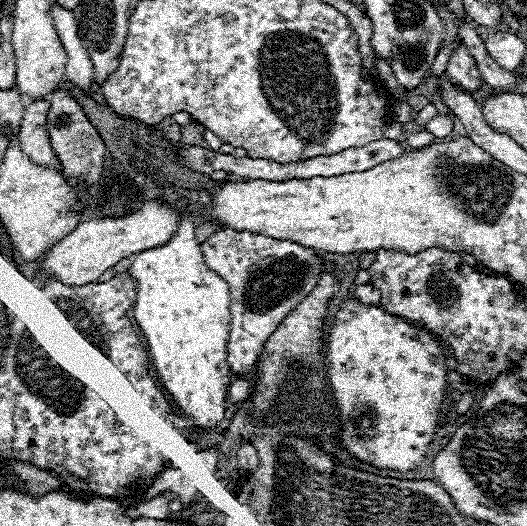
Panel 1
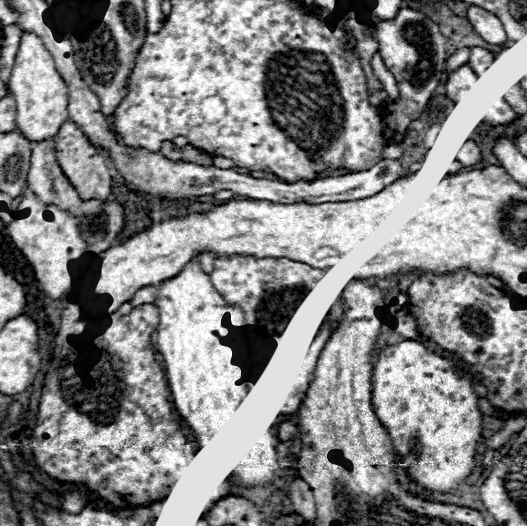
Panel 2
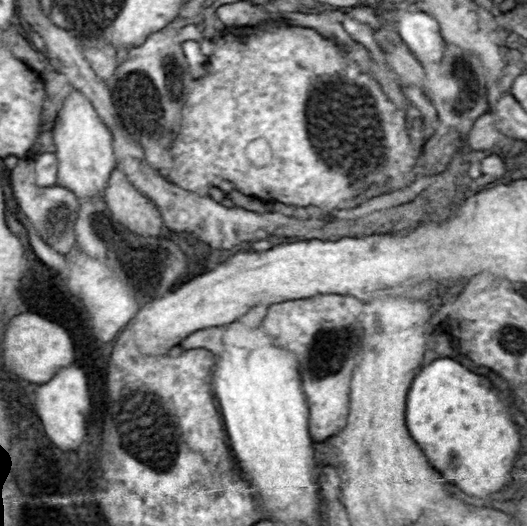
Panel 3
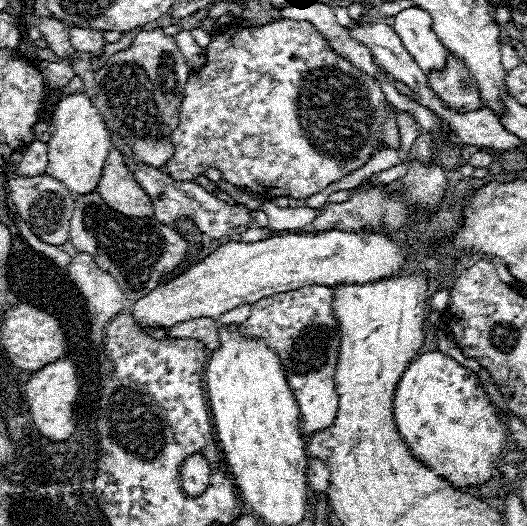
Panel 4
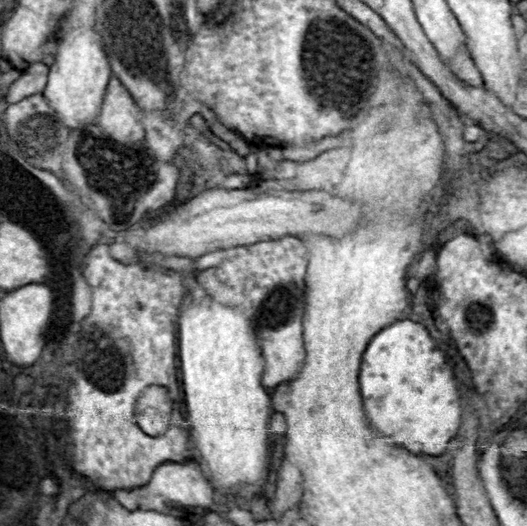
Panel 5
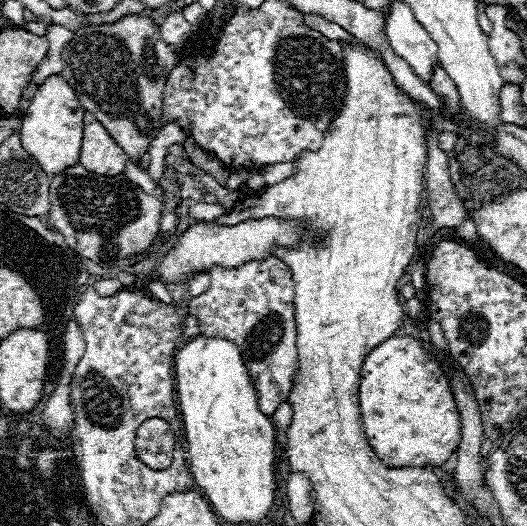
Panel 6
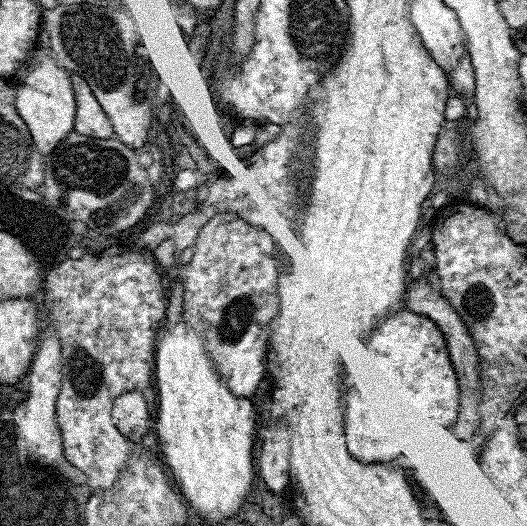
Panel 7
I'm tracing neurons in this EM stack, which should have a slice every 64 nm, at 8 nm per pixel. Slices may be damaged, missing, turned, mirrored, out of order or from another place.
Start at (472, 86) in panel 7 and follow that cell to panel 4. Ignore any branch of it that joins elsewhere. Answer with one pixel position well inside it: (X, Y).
(456, 86)

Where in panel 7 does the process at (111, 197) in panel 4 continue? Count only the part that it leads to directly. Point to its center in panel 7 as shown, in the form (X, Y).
(91, 121)

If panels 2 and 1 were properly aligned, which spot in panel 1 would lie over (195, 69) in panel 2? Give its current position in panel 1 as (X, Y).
(191, 43)

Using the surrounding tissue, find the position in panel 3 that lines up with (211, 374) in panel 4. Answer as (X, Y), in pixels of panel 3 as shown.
(221, 383)

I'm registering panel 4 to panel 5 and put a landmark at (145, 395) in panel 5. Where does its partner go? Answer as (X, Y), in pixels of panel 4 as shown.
(183, 458)

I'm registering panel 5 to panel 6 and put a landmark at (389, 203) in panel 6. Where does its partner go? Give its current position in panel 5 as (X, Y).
(406, 189)

